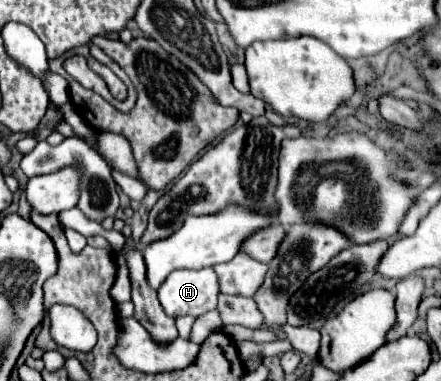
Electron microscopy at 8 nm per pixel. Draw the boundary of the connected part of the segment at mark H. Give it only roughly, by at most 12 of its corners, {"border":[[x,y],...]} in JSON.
{"border":[[212,268],[174,270],[158,290],[172,318],[216,308]]}

